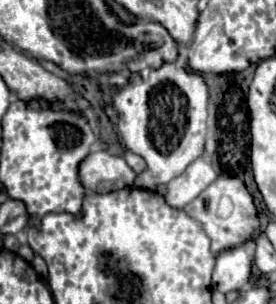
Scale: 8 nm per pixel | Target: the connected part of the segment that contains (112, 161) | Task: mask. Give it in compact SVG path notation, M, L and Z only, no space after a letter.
M108 151L90 153L80 163L80 183L86 191L110 193L116 189L132 187L134 171L128 167L124 157L110 155Z

